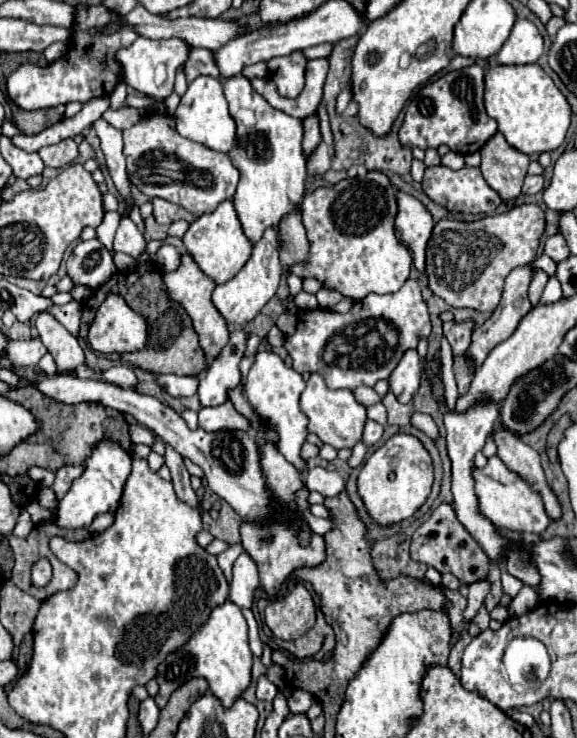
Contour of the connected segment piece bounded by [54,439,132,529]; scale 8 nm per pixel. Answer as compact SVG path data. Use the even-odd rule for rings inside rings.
M102 439L94 445L90 457L84 461L84 473L72 481L70 491L58 505L56 513L56 525L60 527L88 527L98 513L104 511L114 511L120 503L126 479L130 475L130 463L132 457L130 453L114 439Z

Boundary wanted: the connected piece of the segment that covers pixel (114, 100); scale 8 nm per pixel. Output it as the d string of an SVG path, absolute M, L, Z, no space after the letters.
M118 85L118 89L114 89L114 93L110 93L110 109L122 109L126 107L126 85Z

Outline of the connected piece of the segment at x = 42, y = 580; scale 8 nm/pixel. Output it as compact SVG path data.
M40 559L34 563L32 567L32 583L36 587L44 587L52 577L52 569L50 569L50 563L46 559Z

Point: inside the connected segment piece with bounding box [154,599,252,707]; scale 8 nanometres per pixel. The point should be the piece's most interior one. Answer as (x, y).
(218, 651)

